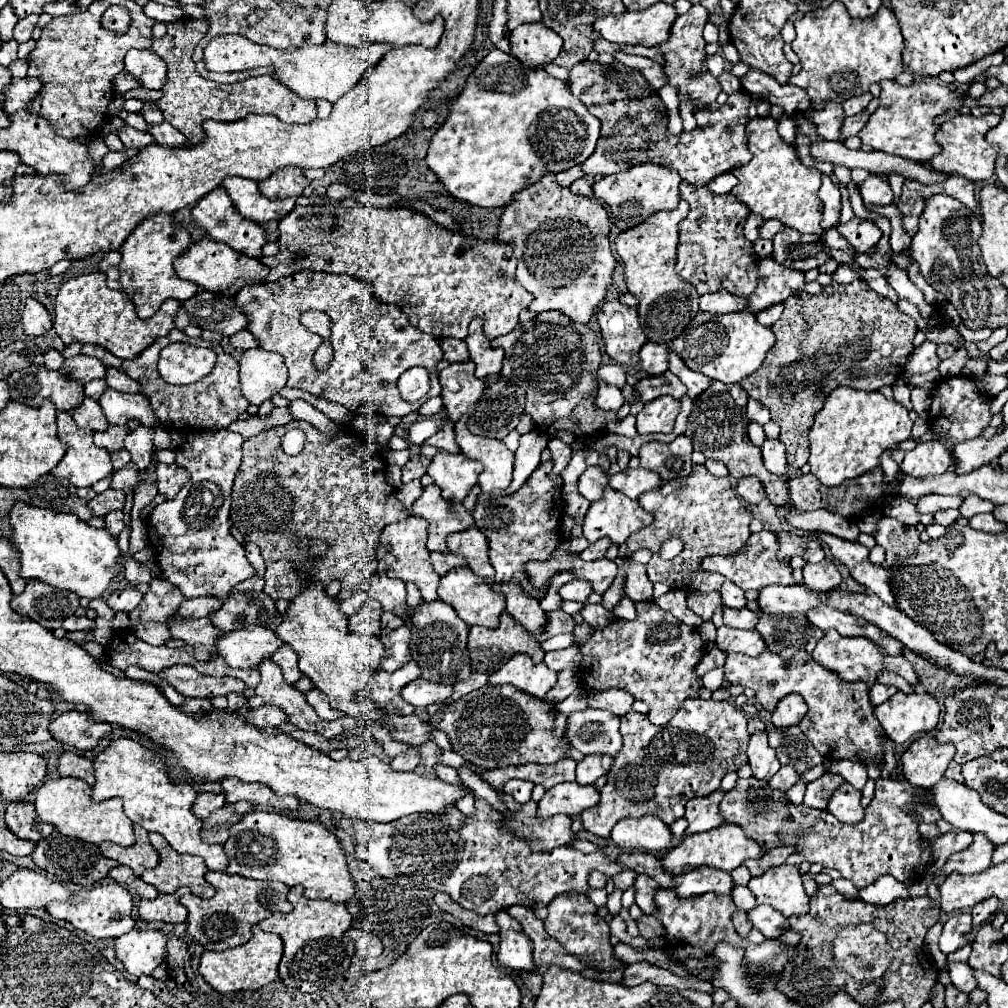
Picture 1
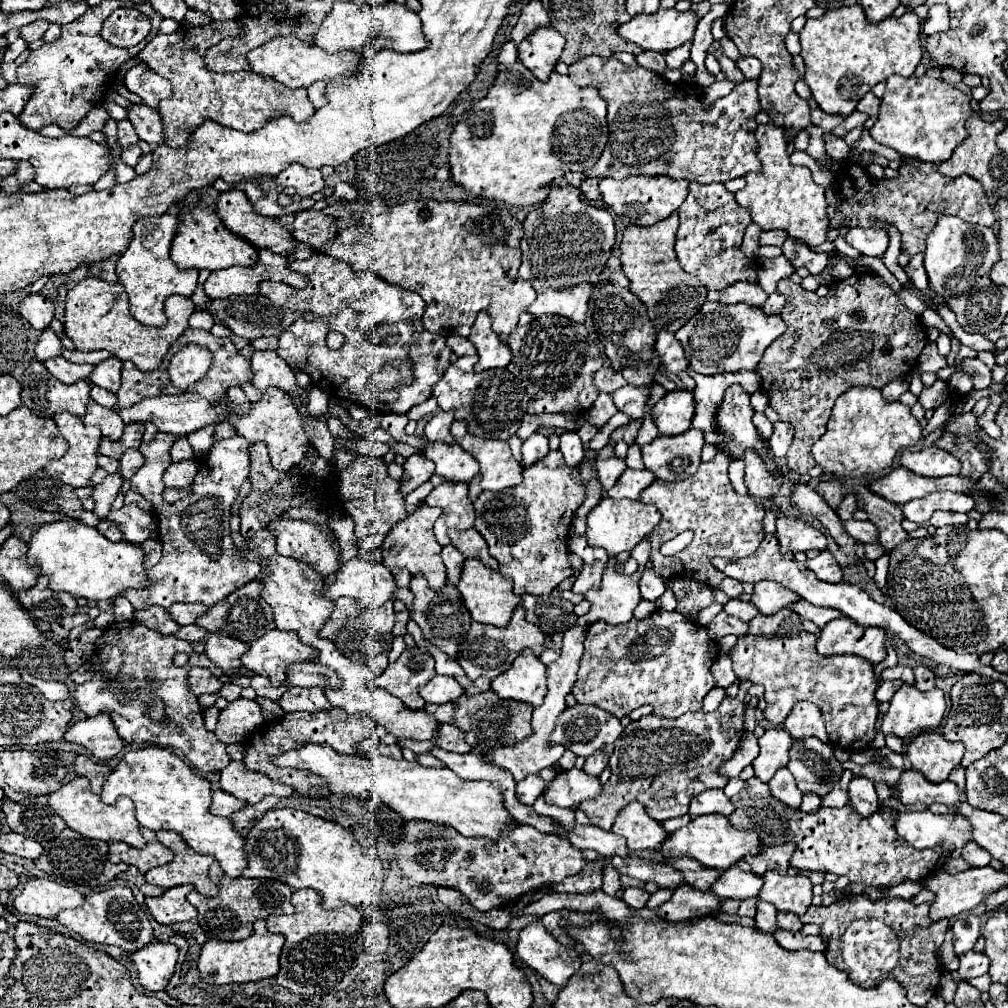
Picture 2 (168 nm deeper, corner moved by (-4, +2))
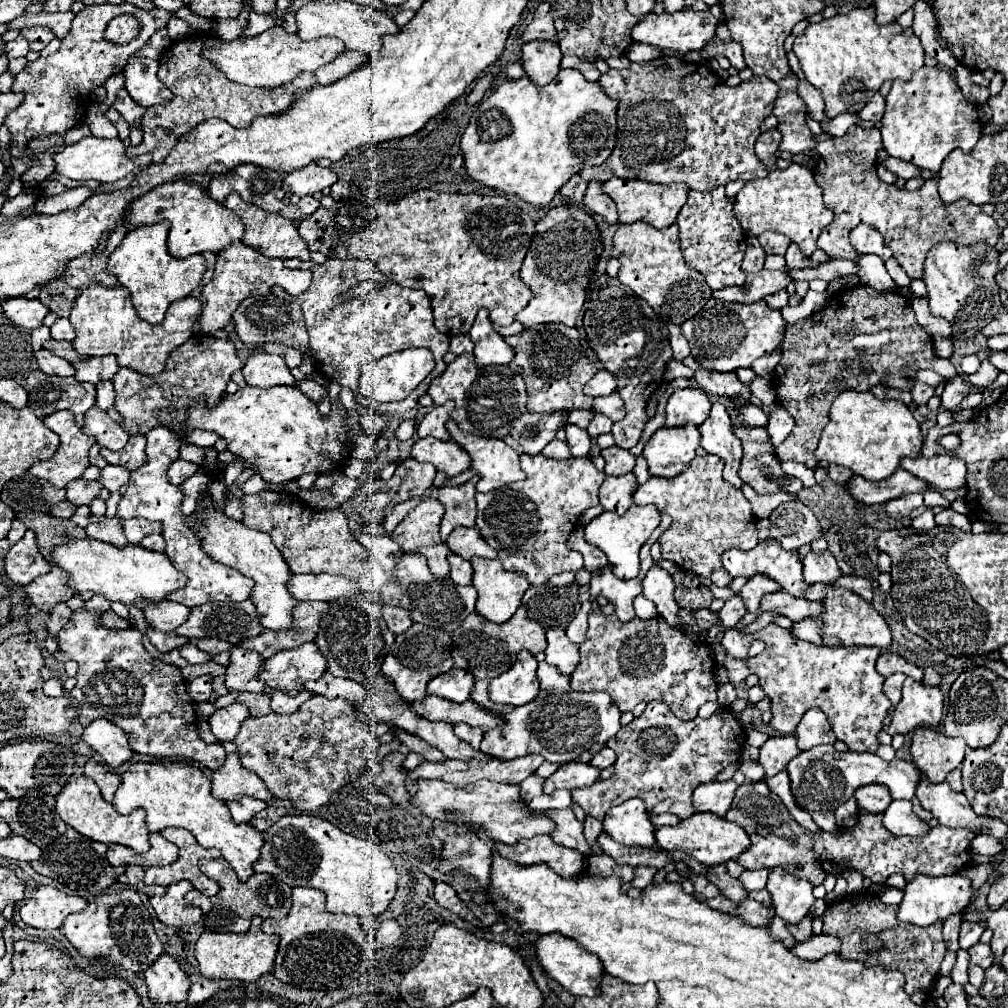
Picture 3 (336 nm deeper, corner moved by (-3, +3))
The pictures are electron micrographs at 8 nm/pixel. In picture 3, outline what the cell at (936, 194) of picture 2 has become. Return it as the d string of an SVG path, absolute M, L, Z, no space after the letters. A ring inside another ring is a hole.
M853 126L845 136L819 142L813 150L807 152L815 160L813 176L823 188L825 206L833 210L833 222L825 226L817 240L817 246L829 254L831 259L857 260L859 254L850 244L849 233L853 226L859 224L869 224L883 234L885 244L893 250L895 260L903 266L909 278L921 278L929 248L941 240L957 240L959 244L985 240L993 246L997 244L1001 236L997 222L985 214L981 206L971 204L969 200L955 200L953 204L945 204L939 198L935 176L927 178L925 184L915 192L881 182L875 172L877 150L879 130Z

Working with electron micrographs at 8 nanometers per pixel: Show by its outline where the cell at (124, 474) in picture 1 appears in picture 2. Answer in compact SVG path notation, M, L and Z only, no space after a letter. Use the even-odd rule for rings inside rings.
M118 473L106 475L106 479L98 485L92 485L92 499L94 499L94 513L100 519L106 519L106 513L110 511L112 501L116 499L122 485L122 477Z

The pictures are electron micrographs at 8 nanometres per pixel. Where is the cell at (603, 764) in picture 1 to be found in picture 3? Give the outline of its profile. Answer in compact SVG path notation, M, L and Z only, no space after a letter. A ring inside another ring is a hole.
M603 746L603 748L593 756L593 760L591 760L591 764L593 764L595 768L599 768L599 770L611 766L613 762L615 762L615 752L613 752L609 746Z

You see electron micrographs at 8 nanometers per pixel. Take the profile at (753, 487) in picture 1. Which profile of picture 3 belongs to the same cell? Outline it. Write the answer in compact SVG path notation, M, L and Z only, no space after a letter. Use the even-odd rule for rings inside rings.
M735 426L735 434L743 446L739 476L757 494L773 494L773 492L793 494L803 488L801 480L781 472L781 462L777 460L775 448L769 444L769 434L765 432L765 428Z

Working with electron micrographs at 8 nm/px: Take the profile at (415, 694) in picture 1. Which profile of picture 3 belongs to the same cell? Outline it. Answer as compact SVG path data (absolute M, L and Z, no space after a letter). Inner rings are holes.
M453 668L453 670L433 678L427 684L427 694L435 694L435 696L441 696L451 702L465 702L471 694L473 684L475 684L475 680L473 680L471 672Z

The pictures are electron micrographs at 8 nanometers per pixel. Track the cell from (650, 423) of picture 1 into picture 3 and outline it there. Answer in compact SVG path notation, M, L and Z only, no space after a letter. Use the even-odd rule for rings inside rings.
M677 388L667 400L665 426L669 428L685 426L685 424L699 426L709 416L709 410L711 410L711 402L703 390Z

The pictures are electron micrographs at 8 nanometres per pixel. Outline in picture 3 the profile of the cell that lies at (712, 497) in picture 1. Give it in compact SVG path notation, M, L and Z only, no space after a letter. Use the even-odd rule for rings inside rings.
M705 454L697 456L693 464L675 478L651 476L633 494L633 502L655 504L661 514L669 514L673 518L671 528L659 536L663 558L701 578L709 578L713 570L721 568L721 552L729 548L751 550L759 544L757 518L753 516L749 502L741 490L723 480L721 472L723 460L719 456Z

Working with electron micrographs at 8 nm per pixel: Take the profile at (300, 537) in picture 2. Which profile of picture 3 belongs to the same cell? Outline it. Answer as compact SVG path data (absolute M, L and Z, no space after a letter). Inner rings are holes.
M271 490L243 496L243 506L243 524L253 530L267 532L295 574L327 572L357 578L363 572L363 562L369 552L355 540L349 530L347 516L341 510L315 510L293 494L279 494Z

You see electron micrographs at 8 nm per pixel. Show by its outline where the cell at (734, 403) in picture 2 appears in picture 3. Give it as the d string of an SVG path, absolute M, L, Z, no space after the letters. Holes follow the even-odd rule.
M699 370L695 374L695 382L703 392L707 392L711 396L719 396L719 398L727 398L727 400L743 400L745 404L749 404L749 398L751 398L749 386L739 382L733 372L721 374L721 372Z

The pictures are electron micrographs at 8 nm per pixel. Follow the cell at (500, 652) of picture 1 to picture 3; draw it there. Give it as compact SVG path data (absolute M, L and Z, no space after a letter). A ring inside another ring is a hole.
M523 606L505 624L489 622L483 616L479 616L479 614L473 612L473 614L469 614L463 620L461 628L457 628L457 632L453 632L451 638L453 638L451 656L453 656L455 668L469 670L475 680L497 678L499 674L507 672L513 666L513 662L515 662L517 652L523 650L523 648L529 650L531 654L537 654L537 652L545 650L545 646L547 646L547 642L545 642L545 630L535 620L527 618L527 610Z

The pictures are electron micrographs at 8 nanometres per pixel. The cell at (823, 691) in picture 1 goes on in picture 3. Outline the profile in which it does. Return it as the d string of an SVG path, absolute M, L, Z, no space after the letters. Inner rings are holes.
M777 624L755 634L743 634L737 628L727 628L721 640L727 656L741 658L753 674L759 676L759 686L771 700L771 722L769 728L779 734L793 734L803 712L809 708L821 708L837 736L853 752L875 752L879 746L877 732L883 728L887 708L891 708L883 694L885 678L877 674L875 662L881 654L879 648L851 646L851 648L827 648L805 640L799 640ZM753 640L763 640L765 650L751 658L749 646Z

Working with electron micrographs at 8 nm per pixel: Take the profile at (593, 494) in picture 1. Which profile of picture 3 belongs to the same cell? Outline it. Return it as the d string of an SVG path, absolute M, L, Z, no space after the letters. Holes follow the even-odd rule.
M617 446L601 450L601 456L605 458L605 474L607 476L627 474L635 466L635 456L629 450L621 450Z

